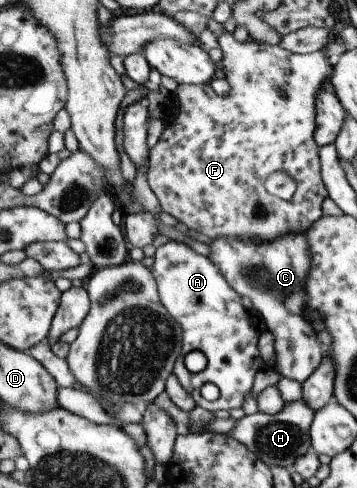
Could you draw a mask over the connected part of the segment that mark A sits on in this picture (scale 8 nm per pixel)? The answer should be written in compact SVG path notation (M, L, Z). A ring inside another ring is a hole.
M169 241L149 253L154 257L151 271L158 278L163 305L183 327L183 351L175 365L174 375L199 406L212 412L241 409L245 397L253 391L258 373L266 364L259 351L260 328L251 321L251 315L241 303L241 295L210 257L200 255L185 243ZM192 351L200 351L207 359L202 372L192 373L183 363L185 355ZM205 383L214 383L218 387L219 397L216 400L207 401L201 395L201 387Z

